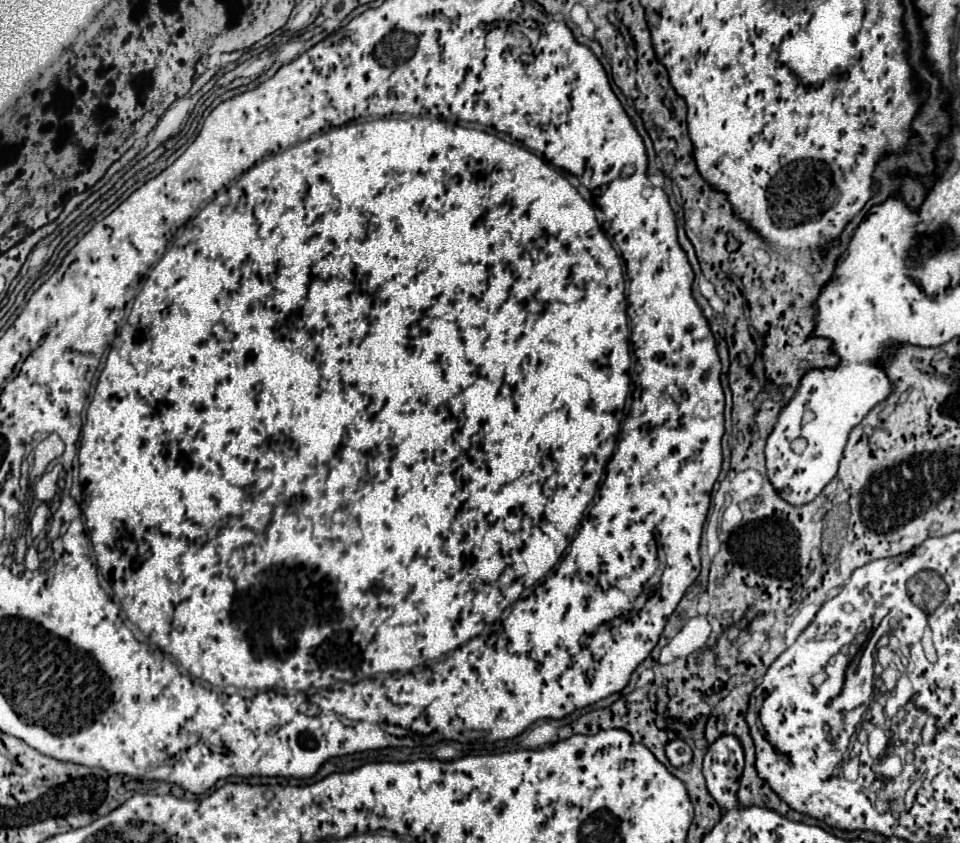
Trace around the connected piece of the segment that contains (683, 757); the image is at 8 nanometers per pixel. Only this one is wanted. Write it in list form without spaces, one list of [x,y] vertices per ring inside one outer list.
[[[672,740],[666,744],[666,756],[672,766],[680,768],[692,760],[692,750],[684,740]]]

